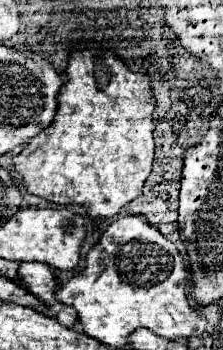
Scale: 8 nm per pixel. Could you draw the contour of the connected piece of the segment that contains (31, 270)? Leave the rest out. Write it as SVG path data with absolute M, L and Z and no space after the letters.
M20 263L18 269L20 281L22 285L36 295L42 303L46 303L46 307L52 313L60 313L62 307L60 303L54 299L54 289L56 289L56 277L50 271L50 267L46 267L46 263Z

